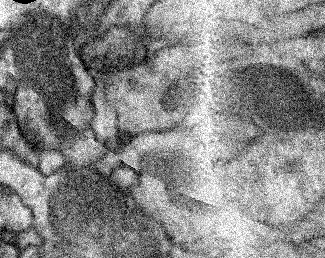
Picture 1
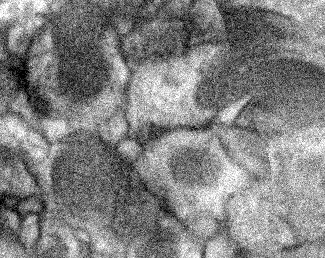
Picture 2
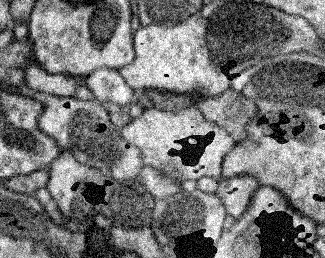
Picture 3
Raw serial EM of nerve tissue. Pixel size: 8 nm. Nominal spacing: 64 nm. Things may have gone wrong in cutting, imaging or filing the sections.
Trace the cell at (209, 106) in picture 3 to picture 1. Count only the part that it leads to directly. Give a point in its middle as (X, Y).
(226, 133)

